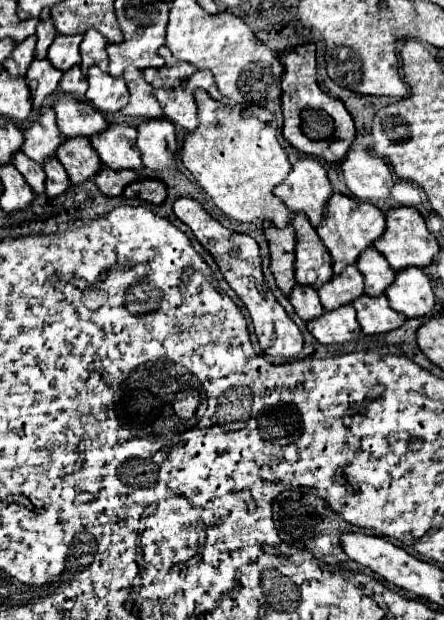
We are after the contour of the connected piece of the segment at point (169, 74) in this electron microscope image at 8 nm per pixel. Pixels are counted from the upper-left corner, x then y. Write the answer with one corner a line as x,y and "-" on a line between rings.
163,45
159,47
159,55
165,59
165,65
159,67
159,69
145,69
145,79
155,87
165,87
165,89
171,89
171,87
179,87
179,85
185,85
187,79
197,71
193,65
185,63
185,61
179,61
173,57
173,53

